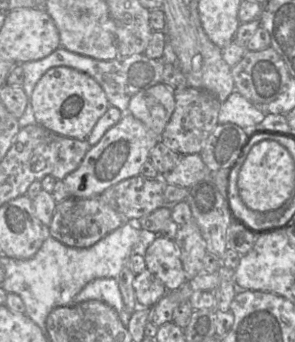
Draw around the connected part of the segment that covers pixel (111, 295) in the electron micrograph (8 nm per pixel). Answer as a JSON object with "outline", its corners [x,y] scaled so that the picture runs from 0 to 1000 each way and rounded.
{"outline":[[[329,813],[302,825],[247,868],[247,889],[339,877],[383,898],[420,953],[434,953],[447,915],[427,906],[393,813]]]}

